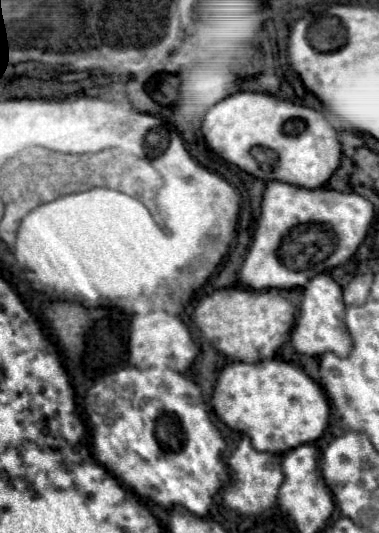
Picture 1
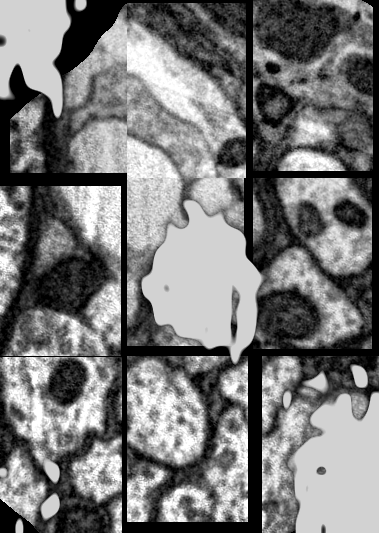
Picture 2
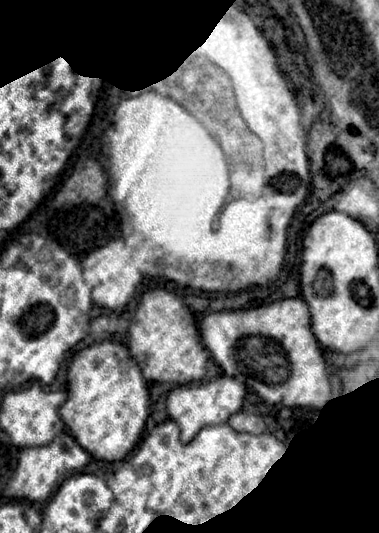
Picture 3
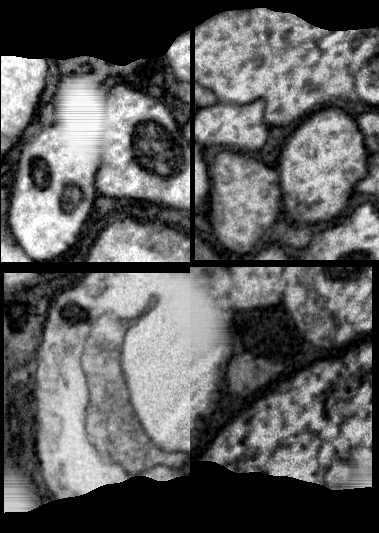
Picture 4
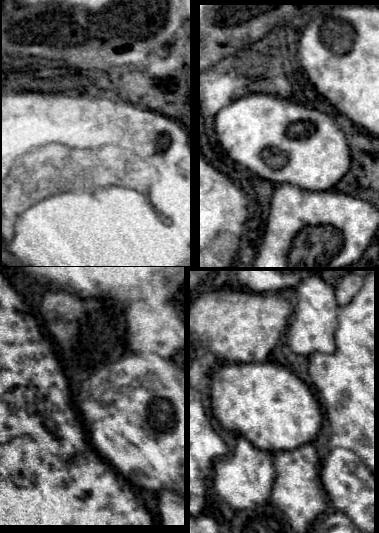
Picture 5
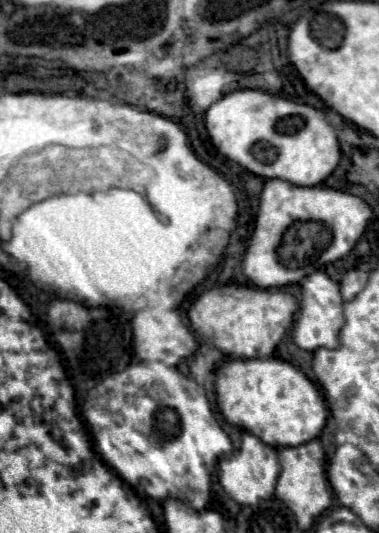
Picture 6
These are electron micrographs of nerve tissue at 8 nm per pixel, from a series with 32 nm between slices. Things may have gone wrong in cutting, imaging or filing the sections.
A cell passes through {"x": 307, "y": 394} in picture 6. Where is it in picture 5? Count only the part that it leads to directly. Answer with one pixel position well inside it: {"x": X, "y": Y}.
{"x": 271, "y": 406}

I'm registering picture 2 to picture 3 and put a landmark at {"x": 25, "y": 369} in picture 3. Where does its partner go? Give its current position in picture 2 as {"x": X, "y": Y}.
{"x": 78, "y": 428}

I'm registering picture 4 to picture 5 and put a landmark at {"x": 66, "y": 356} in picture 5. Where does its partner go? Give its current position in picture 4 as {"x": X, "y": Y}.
{"x": 290, "y": 365}

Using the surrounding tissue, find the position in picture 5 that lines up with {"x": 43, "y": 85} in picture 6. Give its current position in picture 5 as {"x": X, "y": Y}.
{"x": 45, "y": 84}

